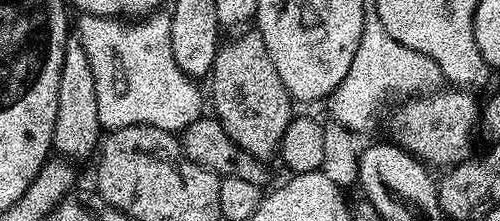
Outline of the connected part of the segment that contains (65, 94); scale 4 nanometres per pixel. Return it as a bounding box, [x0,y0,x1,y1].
[53,37,104,161]

